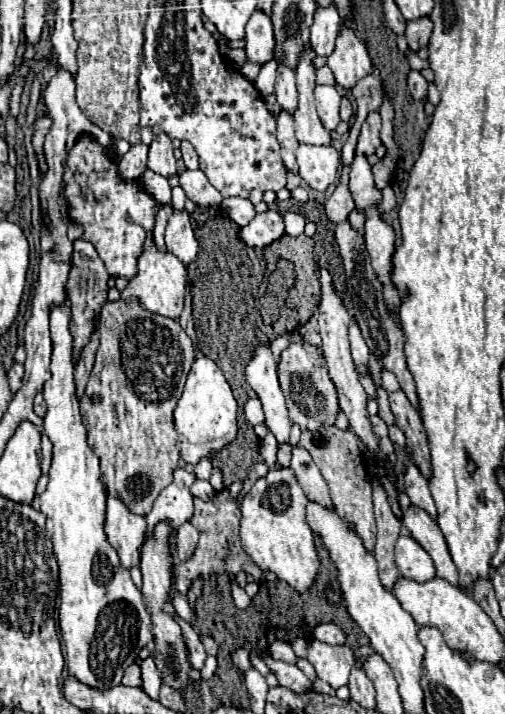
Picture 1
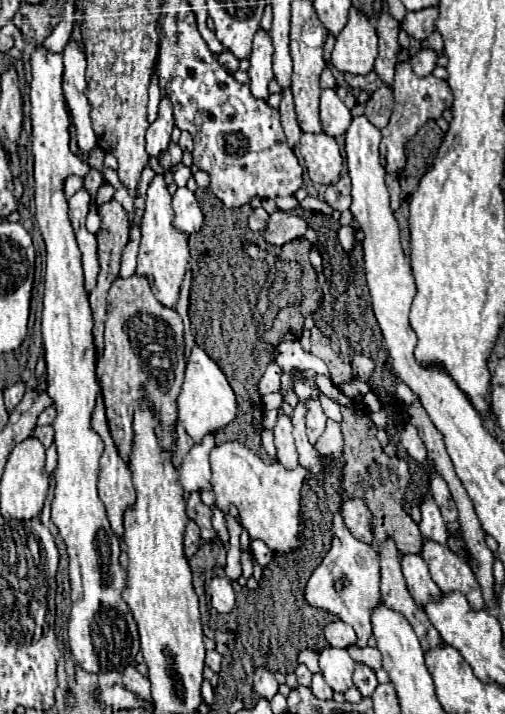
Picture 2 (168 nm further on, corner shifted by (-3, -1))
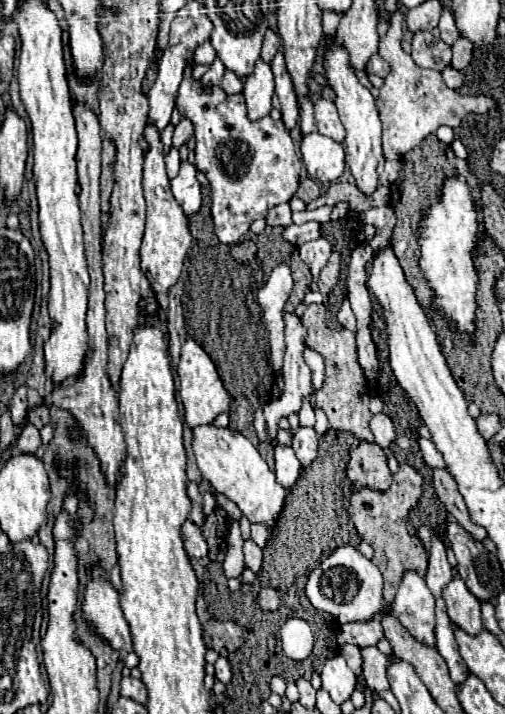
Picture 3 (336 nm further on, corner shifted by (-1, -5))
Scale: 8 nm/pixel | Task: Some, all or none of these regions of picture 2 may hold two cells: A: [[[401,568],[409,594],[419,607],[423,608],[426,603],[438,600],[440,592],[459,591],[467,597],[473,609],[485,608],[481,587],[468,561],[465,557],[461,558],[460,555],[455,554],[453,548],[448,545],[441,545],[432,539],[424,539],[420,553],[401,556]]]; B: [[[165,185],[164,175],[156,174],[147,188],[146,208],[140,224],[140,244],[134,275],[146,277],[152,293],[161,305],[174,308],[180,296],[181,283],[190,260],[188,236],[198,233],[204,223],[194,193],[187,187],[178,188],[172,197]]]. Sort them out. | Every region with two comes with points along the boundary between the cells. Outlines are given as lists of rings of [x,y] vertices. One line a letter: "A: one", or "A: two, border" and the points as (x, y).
A: two, border (419, 554), (428, 566), (430, 577), (440, 591)
B: two, border (172, 197), (173, 217), (171, 223), (176, 229), (187, 236)

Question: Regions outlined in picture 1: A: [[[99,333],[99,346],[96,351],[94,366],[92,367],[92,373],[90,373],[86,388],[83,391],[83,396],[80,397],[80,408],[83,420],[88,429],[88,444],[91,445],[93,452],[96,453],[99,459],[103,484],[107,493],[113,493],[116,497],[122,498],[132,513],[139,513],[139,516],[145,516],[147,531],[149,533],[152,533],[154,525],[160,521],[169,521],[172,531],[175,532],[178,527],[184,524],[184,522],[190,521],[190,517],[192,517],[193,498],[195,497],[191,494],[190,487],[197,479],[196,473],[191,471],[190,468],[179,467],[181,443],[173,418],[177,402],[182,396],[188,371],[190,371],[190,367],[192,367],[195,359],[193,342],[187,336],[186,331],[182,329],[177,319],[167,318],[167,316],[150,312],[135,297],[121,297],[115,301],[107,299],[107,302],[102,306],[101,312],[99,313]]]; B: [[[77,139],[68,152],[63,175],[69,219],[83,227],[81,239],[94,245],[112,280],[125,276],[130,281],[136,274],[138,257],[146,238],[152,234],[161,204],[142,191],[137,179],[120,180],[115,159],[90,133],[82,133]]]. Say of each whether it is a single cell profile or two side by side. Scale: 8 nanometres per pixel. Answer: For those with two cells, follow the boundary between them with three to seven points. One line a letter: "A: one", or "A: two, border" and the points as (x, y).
A: two, border (178, 467), (173, 470), (171, 480), (157, 494), (145, 516)
B: one

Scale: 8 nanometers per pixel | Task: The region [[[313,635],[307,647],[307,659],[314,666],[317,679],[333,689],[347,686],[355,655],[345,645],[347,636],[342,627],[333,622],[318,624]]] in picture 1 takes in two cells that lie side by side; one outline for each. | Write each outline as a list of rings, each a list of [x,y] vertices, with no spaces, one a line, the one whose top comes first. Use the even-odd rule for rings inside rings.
[[[333,622],[318,624],[313,630],[313,635],[313,639],[330,645],[345,645],[347,641],[342,627]]]
[[[313,639],[307,647],[307,659],[314,666],[317,679],[331,688],[348,685],[355,660],[354,652],[348,645],[330,645]]]

